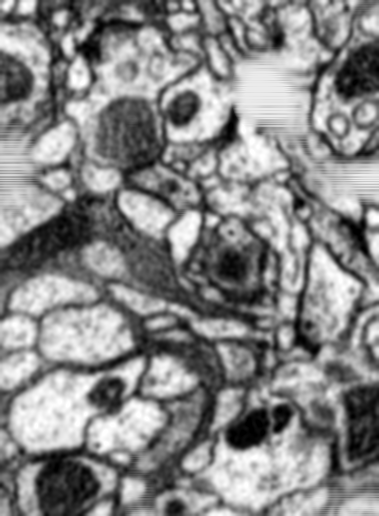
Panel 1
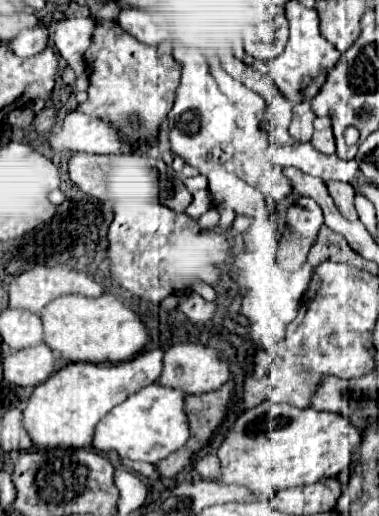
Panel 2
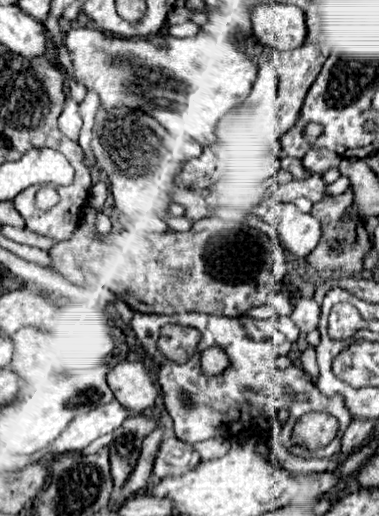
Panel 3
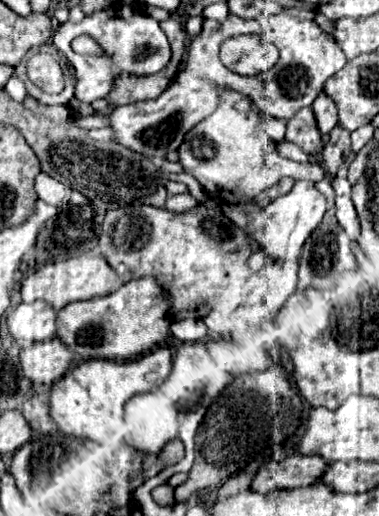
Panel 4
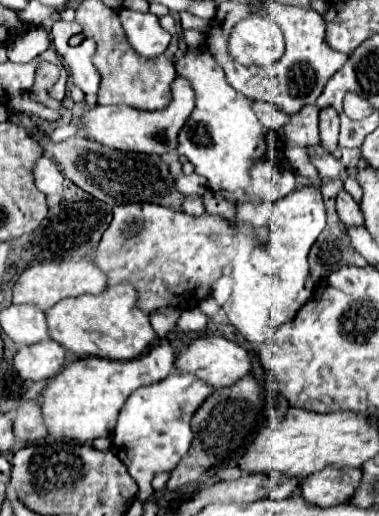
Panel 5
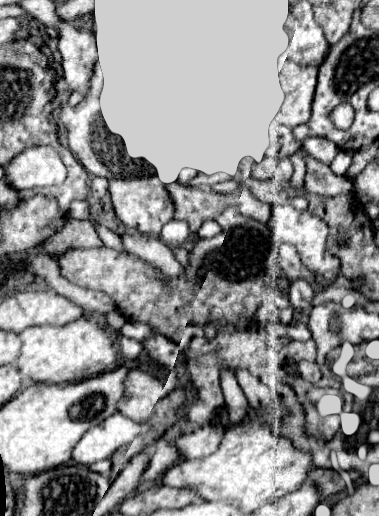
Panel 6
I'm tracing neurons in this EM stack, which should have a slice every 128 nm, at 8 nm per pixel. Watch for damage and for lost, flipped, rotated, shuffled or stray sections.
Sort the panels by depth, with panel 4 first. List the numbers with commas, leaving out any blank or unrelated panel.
4, 5, 2, 1, 6, 3

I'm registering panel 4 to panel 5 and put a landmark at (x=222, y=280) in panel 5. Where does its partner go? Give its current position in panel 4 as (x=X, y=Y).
(x=218, y=283)

